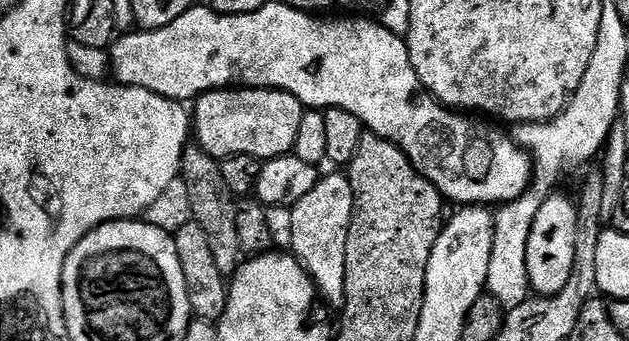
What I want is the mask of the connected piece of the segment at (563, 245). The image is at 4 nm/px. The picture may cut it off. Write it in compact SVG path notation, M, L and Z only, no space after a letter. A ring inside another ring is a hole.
M559 193L549 195L542 209L538 209L538 217L534 217L530 241L526 247L528 285L537 296L557 295L566 289L574 269L574 233L577 229L576 203Z

